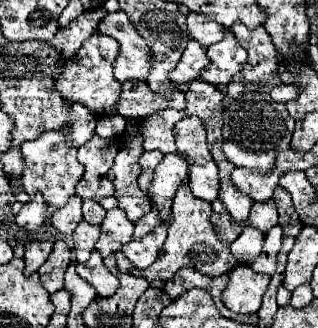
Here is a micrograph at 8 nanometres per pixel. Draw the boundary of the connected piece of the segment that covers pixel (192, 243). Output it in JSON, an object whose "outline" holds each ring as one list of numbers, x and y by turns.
{"outline":[[183,185,173,199,171,213,173,213,173,219,171,219,171,225,167,227,167,241,165,241,163,251,159,253,157,261,153,265,149,265,147,269,137,269,137,267,131,267,129,259,121,251,117,251,117,269,121,273,133,273,137,277,145,277,147,281,171,281,175,277,175,273,183,267,191,267,209,277,223,275,235,267,235,259,229,251,229,245,217,241,215,231,209,223,211,203,195,197,189,191,189,187]]}

